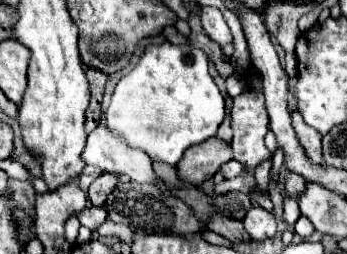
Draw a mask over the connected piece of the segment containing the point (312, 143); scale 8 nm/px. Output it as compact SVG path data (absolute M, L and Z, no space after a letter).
M293 111L291 115L293 115L293 127L297 131L297 137L299 137L301 145L305 147L309 159L313 159L315 163L323 163L323 159L321 159L321 133L317 133L313 127L309 127L303 121L299 111Z

